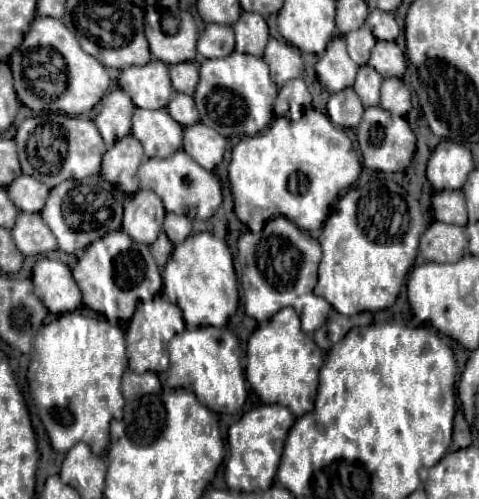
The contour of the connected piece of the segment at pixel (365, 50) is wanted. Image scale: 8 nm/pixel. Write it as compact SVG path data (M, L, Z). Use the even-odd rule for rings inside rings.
M363 26L361 30L353 30L353 32L345 34L345 42L347 42L349 56L351 56L359 66L363 66L363 64L367 64L369 54L371 54L371 50L373 50L373 46L375 46L377 40L373 38L369 26Z

